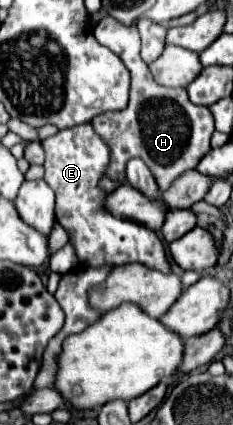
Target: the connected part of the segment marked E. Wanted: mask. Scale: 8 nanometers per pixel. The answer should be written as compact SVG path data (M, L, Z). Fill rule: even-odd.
M92 123L58 131L42 141L46 151L44 181L56 193L56 221L66 229L76 257L84 265L104 263L142 263L146 267L170 273L166 249L156 231L128 219L114 217L106 209L108 193L100 187L100 179L110 163L110 145L94 131Z

